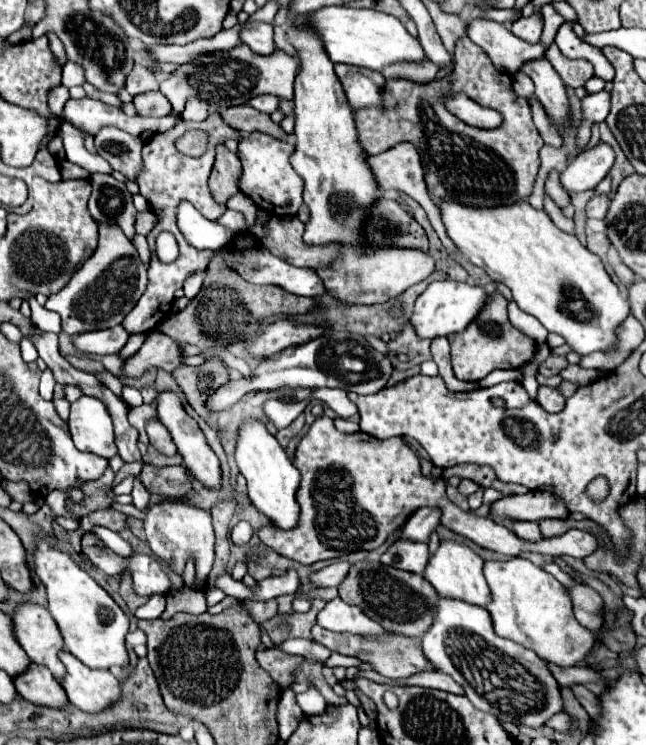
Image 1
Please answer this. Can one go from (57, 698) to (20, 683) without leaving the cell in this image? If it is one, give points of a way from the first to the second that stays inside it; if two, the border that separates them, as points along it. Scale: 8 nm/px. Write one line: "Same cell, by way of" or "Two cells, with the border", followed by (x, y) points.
Same cell, by way of (32, 693)

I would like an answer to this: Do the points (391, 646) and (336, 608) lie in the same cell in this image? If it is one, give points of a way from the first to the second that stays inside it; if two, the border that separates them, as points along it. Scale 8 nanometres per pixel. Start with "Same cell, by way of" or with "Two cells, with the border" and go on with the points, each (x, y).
Two cells, with the border (316, 625), (322, 626), (327, 630), (331, 630), (331, 632), (349, 633), (361, 636), (361, 638), (366, 639), (384, 638), (387, 637), (389, 634)

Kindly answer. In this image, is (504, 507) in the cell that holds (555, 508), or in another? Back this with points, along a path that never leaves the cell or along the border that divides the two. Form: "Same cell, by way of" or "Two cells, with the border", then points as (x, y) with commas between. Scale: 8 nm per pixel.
Same cell, by way of (535, 512)

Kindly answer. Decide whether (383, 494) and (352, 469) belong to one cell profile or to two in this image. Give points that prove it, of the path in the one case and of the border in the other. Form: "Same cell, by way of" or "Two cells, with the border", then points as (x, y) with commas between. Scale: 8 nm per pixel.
Same cell, by way of (377, 489)

